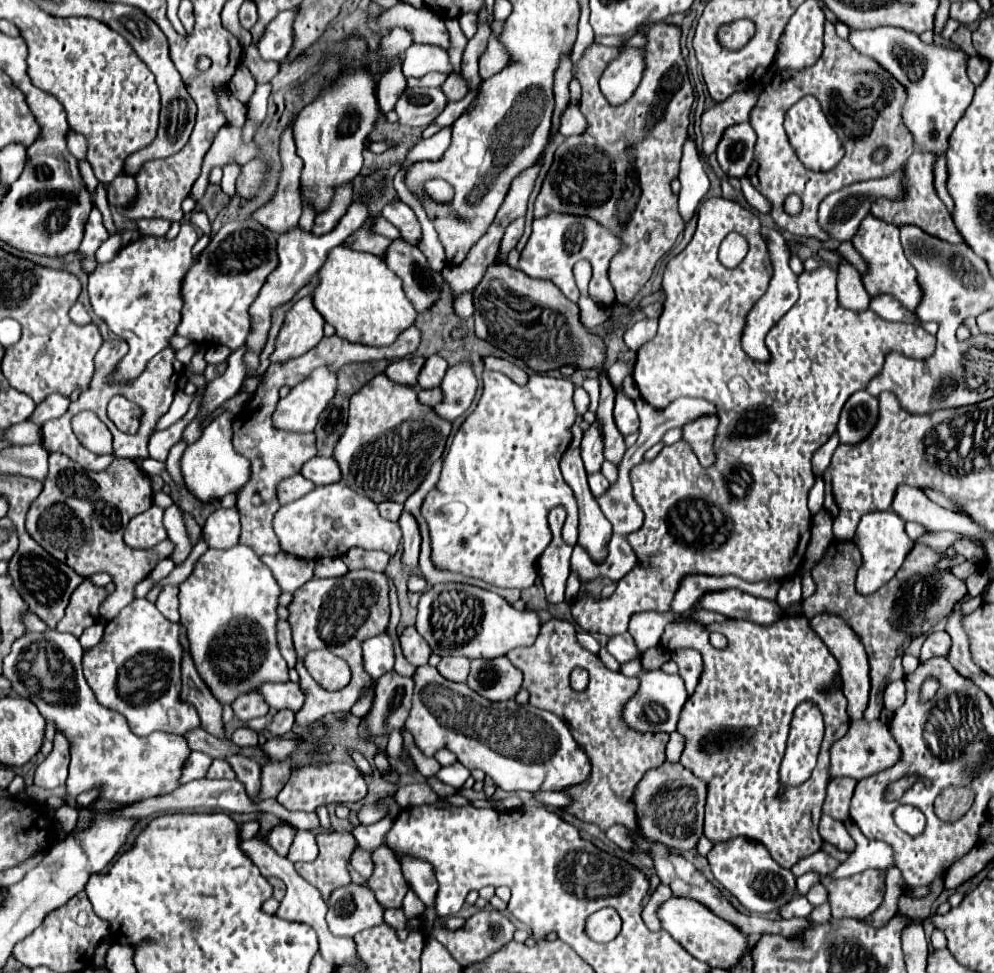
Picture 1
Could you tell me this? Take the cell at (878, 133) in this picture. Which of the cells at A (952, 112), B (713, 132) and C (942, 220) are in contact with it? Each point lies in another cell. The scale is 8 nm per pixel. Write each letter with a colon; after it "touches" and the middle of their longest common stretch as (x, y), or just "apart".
A: touches (896, 80)
B: touches (752, 107)
C: touches (908, 158)

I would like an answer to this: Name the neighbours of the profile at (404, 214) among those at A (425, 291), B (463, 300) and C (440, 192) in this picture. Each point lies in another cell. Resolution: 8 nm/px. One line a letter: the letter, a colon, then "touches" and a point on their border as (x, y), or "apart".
A: touches (407, 243)
B: apart
C: apart

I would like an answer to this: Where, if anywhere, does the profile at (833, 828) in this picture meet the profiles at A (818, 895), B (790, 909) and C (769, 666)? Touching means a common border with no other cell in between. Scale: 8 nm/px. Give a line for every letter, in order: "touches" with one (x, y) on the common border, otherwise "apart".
A: apart
B: apart
C: touches (818, 829)

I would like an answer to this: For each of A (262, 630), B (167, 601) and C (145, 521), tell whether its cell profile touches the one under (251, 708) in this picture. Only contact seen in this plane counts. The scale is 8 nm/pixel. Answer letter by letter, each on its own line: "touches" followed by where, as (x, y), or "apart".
A: touches (242, 695)
B: apart
C: apart

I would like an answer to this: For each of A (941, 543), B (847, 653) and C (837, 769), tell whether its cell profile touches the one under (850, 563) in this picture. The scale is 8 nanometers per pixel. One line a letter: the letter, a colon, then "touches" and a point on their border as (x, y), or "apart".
A: touches (930, 547)
B: touches (861, 643)
C: touches (870, 720)

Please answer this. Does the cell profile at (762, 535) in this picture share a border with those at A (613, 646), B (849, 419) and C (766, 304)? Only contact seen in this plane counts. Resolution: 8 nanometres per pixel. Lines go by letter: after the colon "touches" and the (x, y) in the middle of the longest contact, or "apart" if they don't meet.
A: touches (618, 634)
B: touches (844, 405)
C: touches (760, 298)

